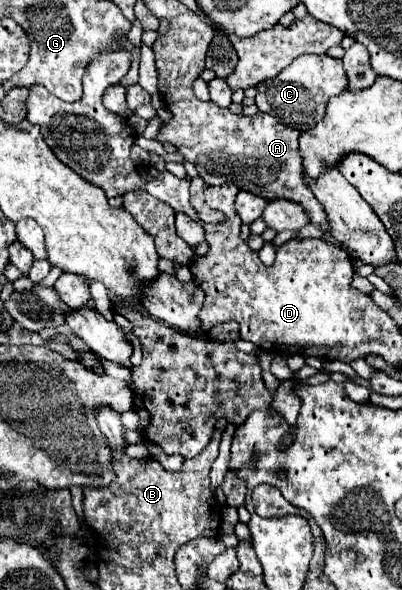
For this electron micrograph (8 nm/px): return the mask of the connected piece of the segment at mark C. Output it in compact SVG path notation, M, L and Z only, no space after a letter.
M300 55L274 79L258 83L256 85L258 95L254 97L254 101L260 113L268 113L292 129L308 131L324 117L328 99L332 95L342 93L344 89L346 77L340 59L332 59L328 55Z

